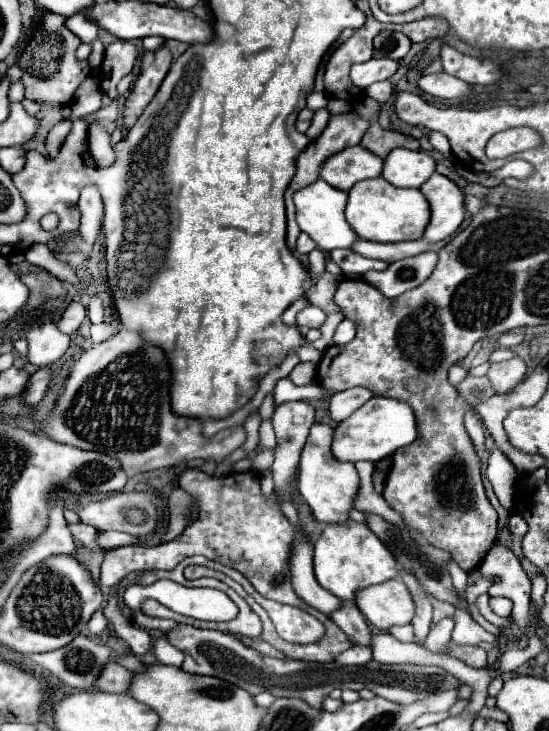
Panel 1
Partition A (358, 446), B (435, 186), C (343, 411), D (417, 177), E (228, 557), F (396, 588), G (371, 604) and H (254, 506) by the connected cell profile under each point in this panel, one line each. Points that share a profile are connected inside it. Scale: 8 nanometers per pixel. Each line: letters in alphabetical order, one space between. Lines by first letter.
A
B
C
D
E H
F G

